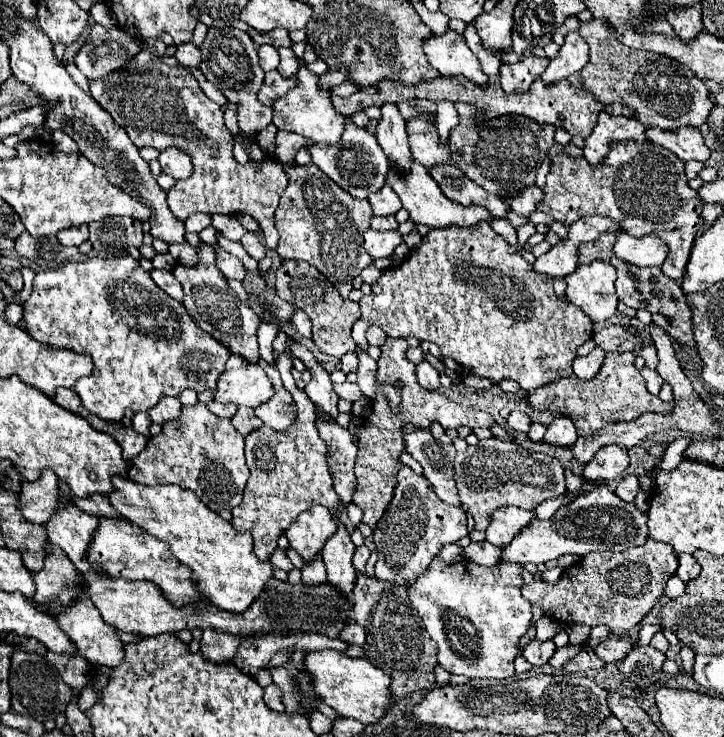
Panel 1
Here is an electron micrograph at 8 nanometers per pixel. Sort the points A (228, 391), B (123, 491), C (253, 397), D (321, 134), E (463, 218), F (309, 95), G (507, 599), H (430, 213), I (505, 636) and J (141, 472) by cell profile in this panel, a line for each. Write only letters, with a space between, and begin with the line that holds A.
A C
B
D F
E H
G I
J

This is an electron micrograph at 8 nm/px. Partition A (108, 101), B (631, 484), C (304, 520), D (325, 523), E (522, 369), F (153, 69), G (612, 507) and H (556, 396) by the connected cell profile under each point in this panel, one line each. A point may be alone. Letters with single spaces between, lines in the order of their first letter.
A F
B
C D
E
G
H

